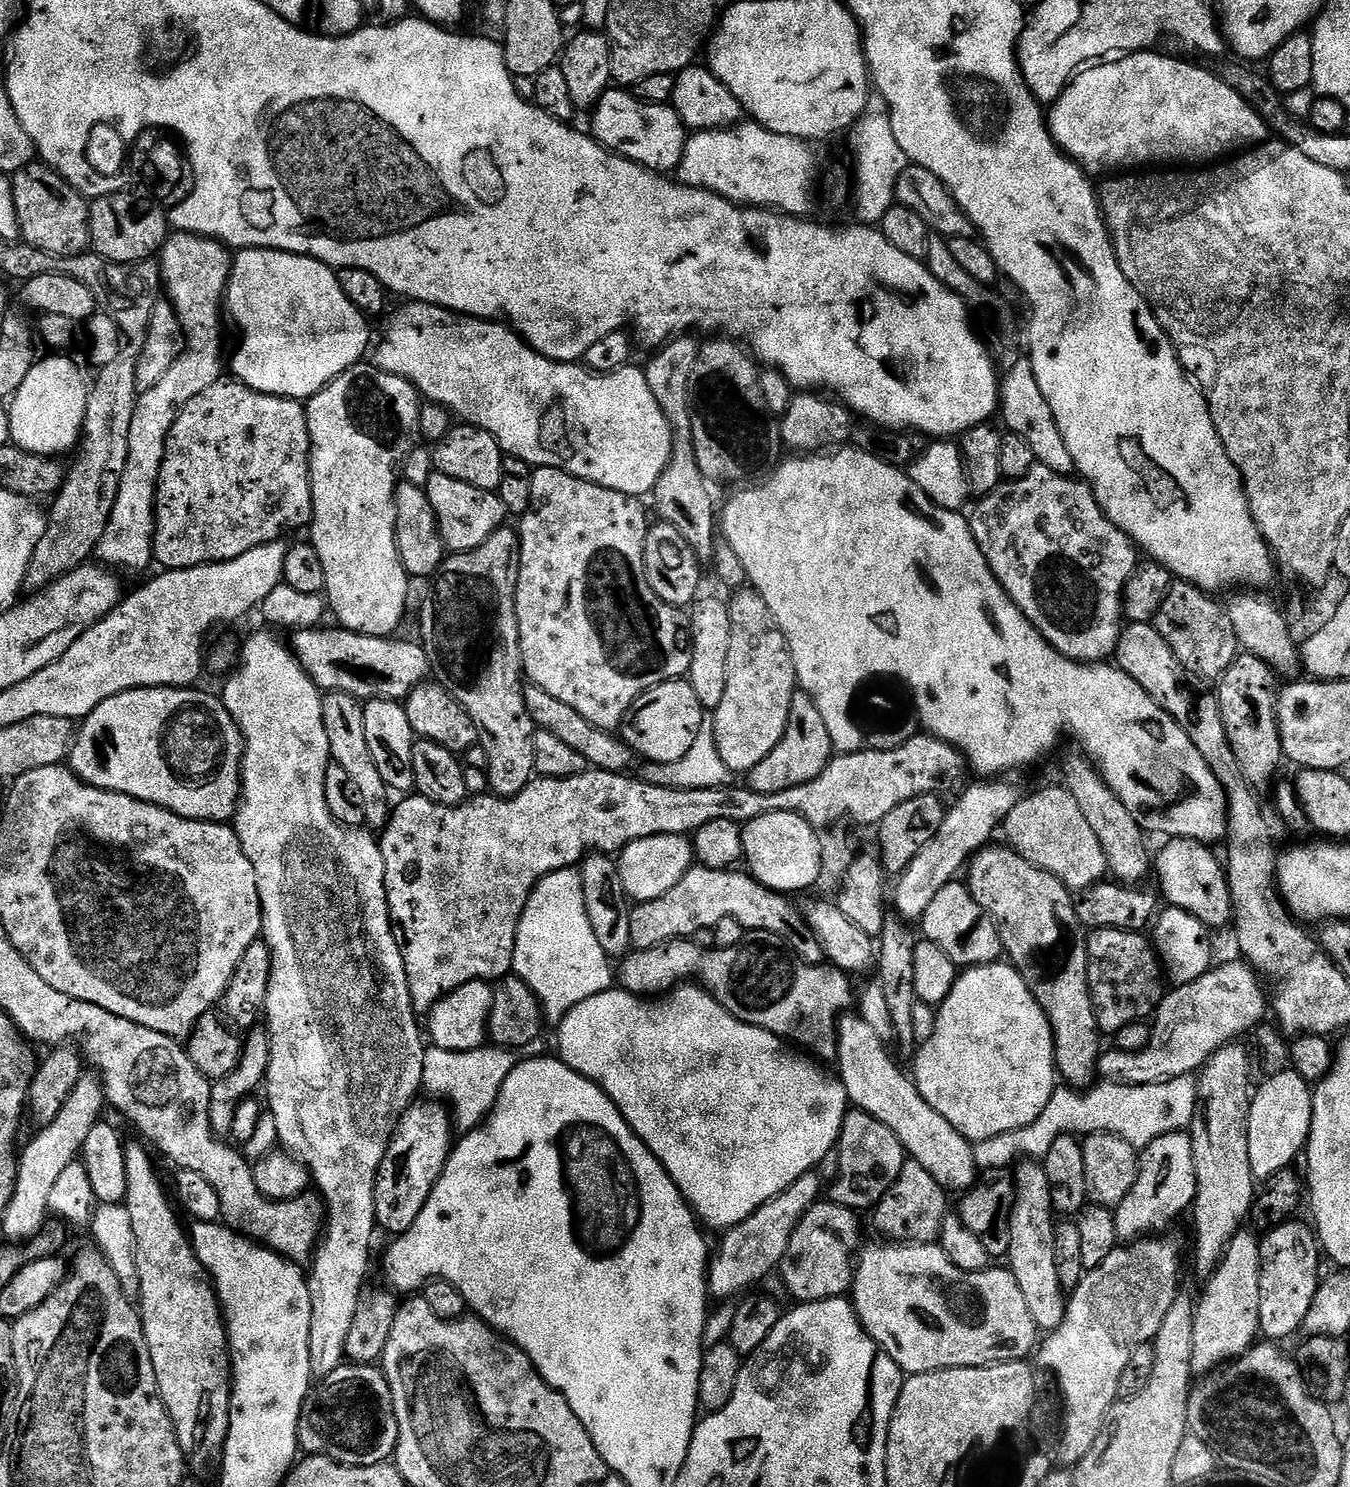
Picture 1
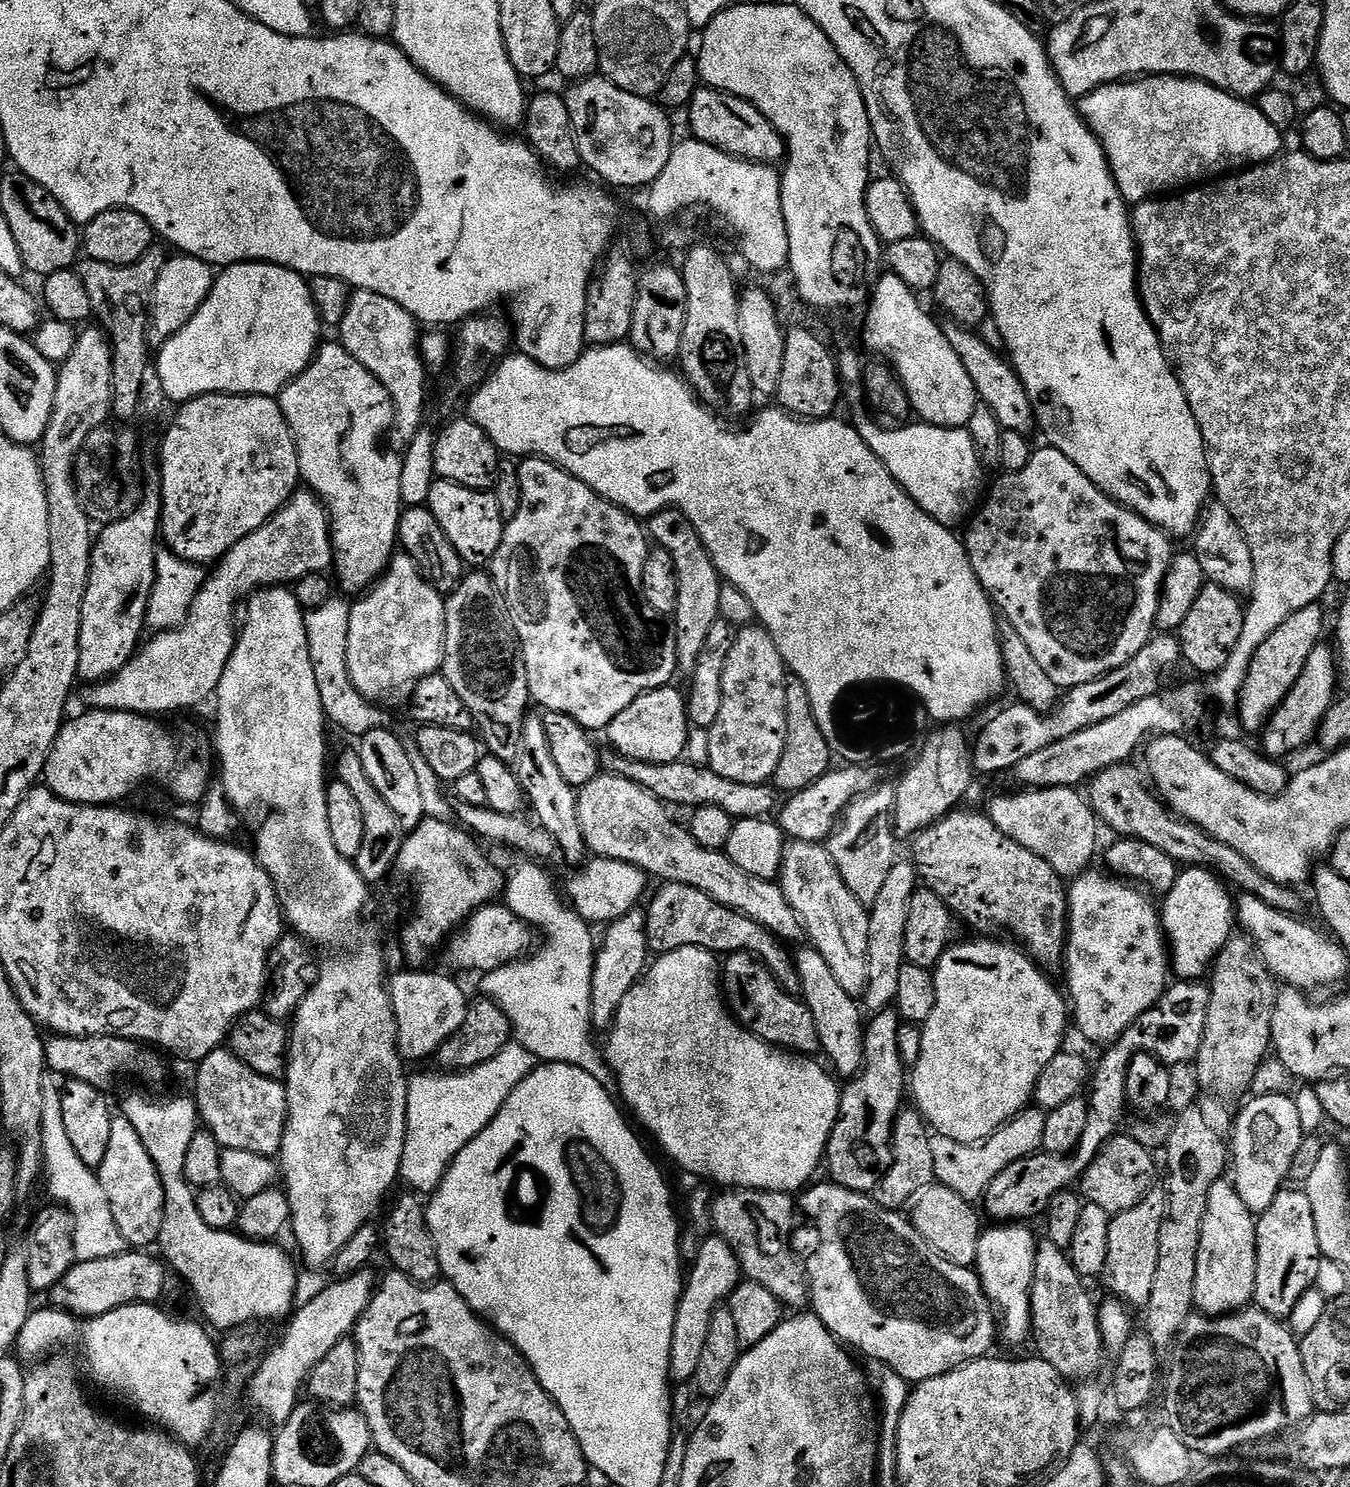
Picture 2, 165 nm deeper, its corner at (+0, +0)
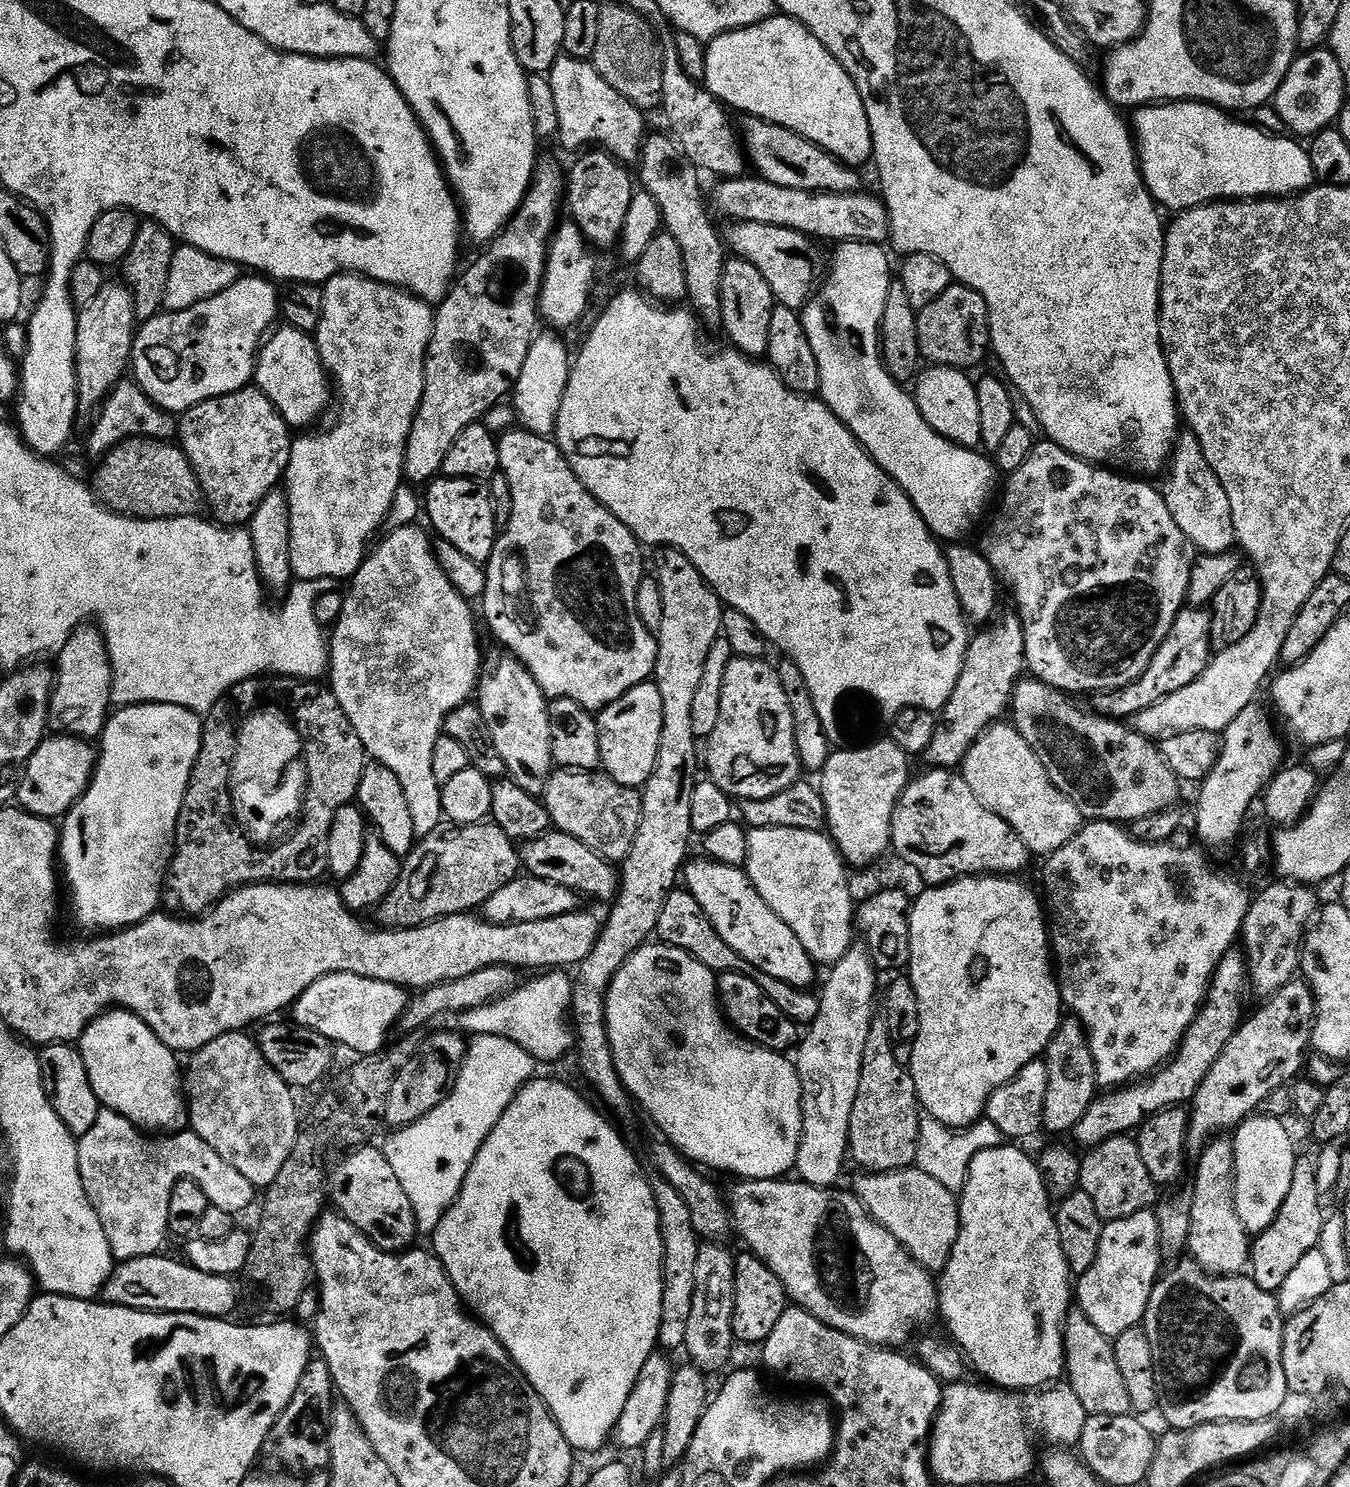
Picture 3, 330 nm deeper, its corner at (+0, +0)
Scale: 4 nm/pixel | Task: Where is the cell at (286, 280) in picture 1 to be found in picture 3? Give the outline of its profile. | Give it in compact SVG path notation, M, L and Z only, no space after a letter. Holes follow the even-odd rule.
M260 274L241 275L230 290L190 310L164 312L139 325L130 361L135 383L169 414L183 414L195 404L241 392L253 383L257 355L279 316L277 285Z

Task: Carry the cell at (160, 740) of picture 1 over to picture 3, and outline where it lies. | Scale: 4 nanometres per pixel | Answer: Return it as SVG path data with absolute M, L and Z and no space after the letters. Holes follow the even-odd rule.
M67 734L49 735L34 750L30 762L24 768L18 793L19 807L25 812L41 816L43 820L55 821L68 815L70 809L88 791L88 783L96 772L98 752L87 739ZM57 816L57 817L56 817Z

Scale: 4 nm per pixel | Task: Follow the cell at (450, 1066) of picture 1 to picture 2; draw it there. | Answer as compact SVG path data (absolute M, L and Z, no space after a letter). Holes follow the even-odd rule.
M519 1046L509 1047L507 1050L499 1052L496 1055L494 1060L490 1062L486 1062L482 1066L478 1066L477 1068L466 1068L459 1072L453 1072L451 1074L440 1074L444 1076L412 1076L408 1082L408 1093L406 1094L406 1118L408 1121L406 1122L406 1132L405 1132L405 1142L404 1142L404 1153L402 1154L402 1160L400 1162L400 1180L403 1183L408 1183L410 1187L417 1188L412 1189L417 1193L425 1192L425 1194L431 1194L436 1191L437 1186L444 1180L444 1175L448 1172L448 1167L452 1165L452 1159L455 1158L458 1153L464 1149L465 1146L468 1145L477 1134L482 1131L483 1128L487 1126L487 1124L492 1121L496 1115L498 1114L498 1110L504 1103L506 1102L506 1098L509 1093L509 1084L510 1080L507 1080L506 1077L500 1076L500 1072L504 1072L508 1068L508 1064L512 1067L512 1077L513 1081L518 1081L524 1077L525 1074L532 1071L534 1067L534 1058L530 1055L530 1053L525 1052L523 1048Z

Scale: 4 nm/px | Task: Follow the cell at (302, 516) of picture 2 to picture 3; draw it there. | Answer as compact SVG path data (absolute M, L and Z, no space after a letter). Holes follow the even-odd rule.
M359 274L332 276L322 287L322 318L314 339L329 377L334 378L340 413L325 432L312 430L297 435L292 442L286 473L292 571L296 580L347 581L364 563L370 548L368 539L387 521L394 494L405 479L404 455L424 393L424 363L432 337L434 308L429 301L403 288Z

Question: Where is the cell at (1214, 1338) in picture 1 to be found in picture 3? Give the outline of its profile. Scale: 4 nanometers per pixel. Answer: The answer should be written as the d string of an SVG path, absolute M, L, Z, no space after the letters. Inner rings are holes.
M1217 1138L1199 1153L1196 1186L1190 1190L1190 1238L1187 1251L1191 1259L1212 1276L1238 1276L1250 1264L1250 1234L1242 1226L1236 1209L1236 1150L1233 1141Z

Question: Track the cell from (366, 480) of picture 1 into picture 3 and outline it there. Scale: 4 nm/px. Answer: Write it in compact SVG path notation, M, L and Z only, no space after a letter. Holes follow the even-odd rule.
M277 327L265 339L256 358L254 384L266 398L270 398L292 430L311 429L315 425L312 423L334 400L334 384L322 362L315 339L297 328Z

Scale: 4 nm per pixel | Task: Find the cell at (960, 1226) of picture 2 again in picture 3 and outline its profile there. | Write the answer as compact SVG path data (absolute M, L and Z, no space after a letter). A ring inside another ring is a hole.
M918 1167L903 1168L897 1172L860 1174L854 1194L866 1206L866 1210L921 1266L933 1274L944 1271L954 1242L960 1233L960 1201L957 1193L946 1190L942 1182L930 1178Z

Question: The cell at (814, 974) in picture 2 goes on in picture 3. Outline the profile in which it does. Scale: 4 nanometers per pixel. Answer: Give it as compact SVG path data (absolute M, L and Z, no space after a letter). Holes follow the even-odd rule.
M692 858L685 863L682 884L698 902L698 906L702 906L714 930L718 930L722 942L726 942L730 950L737 952L749 969L778 978L778 982L786 982L796 988L808 990L813 987L811 984L816 980L817 963L812 960L802 943L798 942L798 937L790 926L786 926L782 918L762 900L761 894L758 894L758 890L752 885L751 878L744 868L731 868L707 858L701 858L701 860Z

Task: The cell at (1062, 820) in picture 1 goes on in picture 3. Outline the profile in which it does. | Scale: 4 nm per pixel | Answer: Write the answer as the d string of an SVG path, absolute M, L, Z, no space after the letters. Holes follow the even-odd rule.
M997 722L977 738L966 754L962 775L970 790L974 790L978 802L1010 825L1018 838L1026 842L1033 857L1054 856L1066 842L1077 839L1082 828L1078 806L1050 782L1050 774L1046 774L1038 754L1034 754L1026 738L1022 738L1011 723Z

